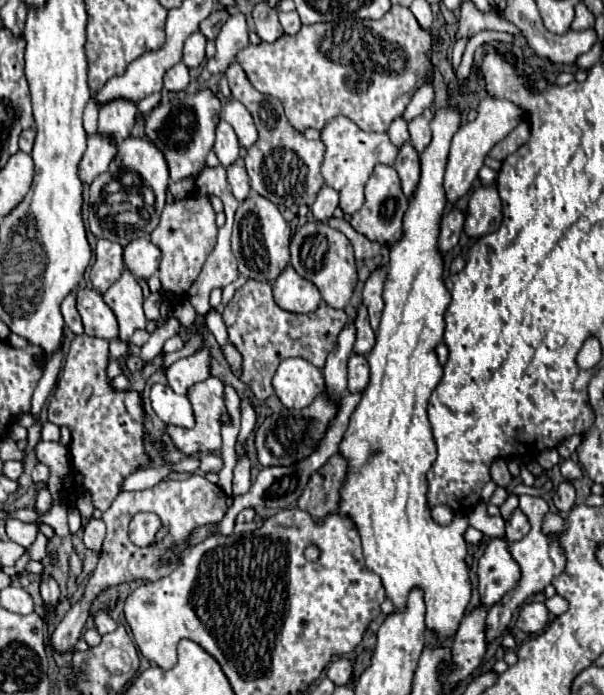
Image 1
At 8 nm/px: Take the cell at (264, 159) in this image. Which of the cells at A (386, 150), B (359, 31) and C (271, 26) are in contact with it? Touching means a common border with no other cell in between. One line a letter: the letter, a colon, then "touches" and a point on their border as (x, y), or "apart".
A: touches (322, 160)
B: touches (268, 94)
C: apart

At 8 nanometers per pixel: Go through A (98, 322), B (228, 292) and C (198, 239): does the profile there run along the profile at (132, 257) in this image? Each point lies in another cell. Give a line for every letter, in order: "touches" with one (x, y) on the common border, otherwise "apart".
A: apart
B: apart
C: touches (158, 249)

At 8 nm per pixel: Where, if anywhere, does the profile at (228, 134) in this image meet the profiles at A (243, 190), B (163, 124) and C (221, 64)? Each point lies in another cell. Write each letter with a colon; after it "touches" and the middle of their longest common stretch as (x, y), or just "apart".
A: touches (233, 162)
B: touches (214, 132)
C: apart

